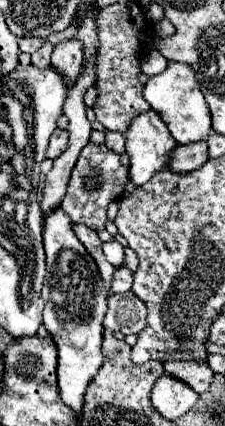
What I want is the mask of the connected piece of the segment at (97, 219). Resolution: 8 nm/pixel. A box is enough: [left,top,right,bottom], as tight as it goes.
[61,143,129,231]

